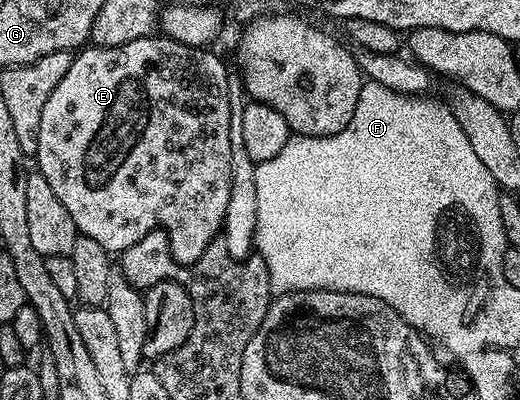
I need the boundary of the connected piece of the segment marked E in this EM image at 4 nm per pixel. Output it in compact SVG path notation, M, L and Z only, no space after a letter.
M152 34L145 38L137 38L137 42L125 42L112 48L87 46L72 59L69 70L53 94L49 94L49 102L45 102L45 110L41 110L41 130L37 134L37 150L33 160L37 162L37 171L53 186L53 194L61 198L61 206L69 210L73 222L80 233L93 242L101 242L108 252L118 254L124 252L133 242L141 242L145 234L160 228L167 234L167 242L171 245L173 258L179 264L196 264L205 254L205 250L220 235L225 210L229 206L229 190L231 189L231 143L229 142L229 94L227 68L206 47L191 48L187 44L178 44L162 34Z

